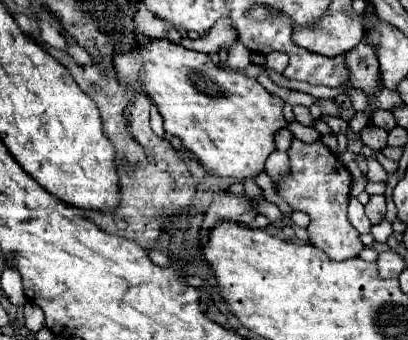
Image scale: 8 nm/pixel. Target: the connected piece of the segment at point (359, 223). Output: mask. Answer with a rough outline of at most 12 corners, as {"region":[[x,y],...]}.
{"region":[[349,200],[349,222],[359,234],[371,230],[363,204]]}

